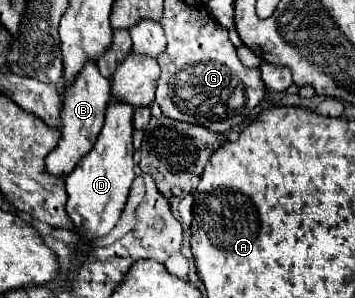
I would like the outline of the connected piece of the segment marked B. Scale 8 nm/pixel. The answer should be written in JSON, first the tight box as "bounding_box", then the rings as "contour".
{"bounding_box":[46,62,112,176],"contour":[[[90,62],[90,66],[84,66],[82,74],[78,74],[78,78],[74,78],[74,82],[64,88],[62,96],[64,96],[62,112],[60,112],[62,138],[60,138],[56,150],[46,156],[46,168],[58,176],[66,176],[68,172],[72,172],[72,168],[78,164],[78,160],[90,152],[90,148],[94,146],[94,142],[102,130],[104,112],[112,98],[110,82],[106,78],[102,78],[102,74],[96,68],[96,62]]]}

